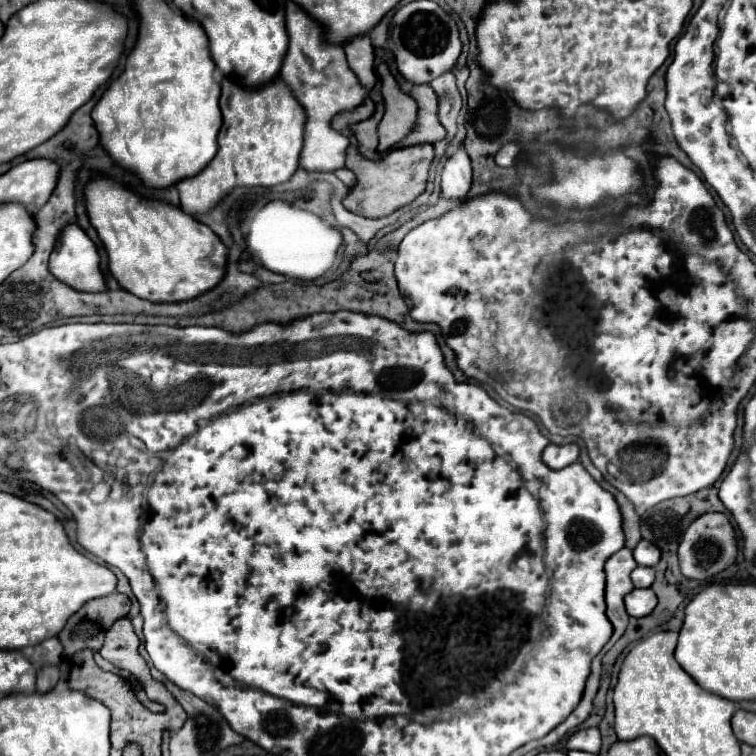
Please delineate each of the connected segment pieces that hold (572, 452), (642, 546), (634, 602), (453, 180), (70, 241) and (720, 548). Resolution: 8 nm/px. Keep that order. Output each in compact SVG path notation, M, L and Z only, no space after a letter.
M570 442L570 444L548 444L548 448L544 450L544 456L542 460L552 468L552 470L562 470L566 468L568 464L576 462L578 460L578 454L580 454L580 448L576 442Z
M640 540L638 546L634 548L634 560L640 566L656 566L660 560L660 550L652 542Z
M636 588L624 598L624 604L626 604L626 612L632 618L644 618L644 616L652 614L652 610L656 608L656 598L650 588L646 588L646 590Z
M458 150L442 170L442 198L462 202L472 186L472 166L464 150Z
M68 226L50 256L50 272L78 292L106 292L96 244L80 226Z
M704 514L688 526L678 546L680 570L688 580L710 580L718 572L726 570L736 560L734 528L724 514Z

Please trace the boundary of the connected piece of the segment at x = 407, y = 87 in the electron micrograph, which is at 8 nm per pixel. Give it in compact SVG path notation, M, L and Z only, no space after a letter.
M392 64L392 72L394 72L400 88L406 94L410 94L418 104L418 122L416 122L414 130L395 147L414 146L414 144L422 144L422 142L434 144L438 140L444 140L446 128L438 120L438 94L430 86L414 86L412 82L406 82L398 74L394 64Z

